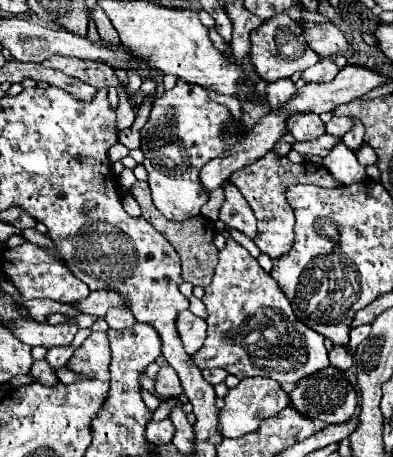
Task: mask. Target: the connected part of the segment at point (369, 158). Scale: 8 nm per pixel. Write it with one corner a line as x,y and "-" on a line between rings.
363,144
361,150
355,152
355,156
357,156
359,164
363,164
363,166
367,166
367,164
375,164
375,152
373,152
371,146
367,146
367,144

